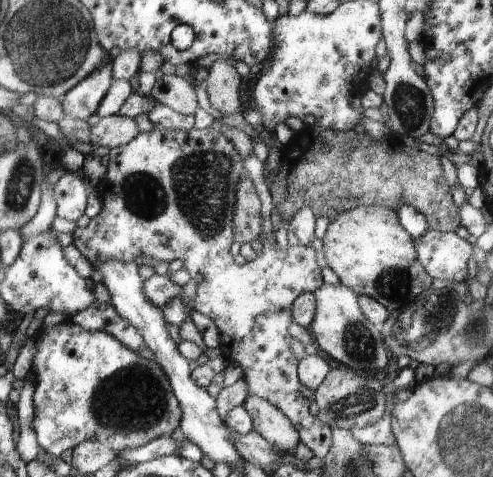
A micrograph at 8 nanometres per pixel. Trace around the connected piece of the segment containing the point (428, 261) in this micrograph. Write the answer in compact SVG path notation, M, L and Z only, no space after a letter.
M430 229L416 241L418 260L430 278L439 278L446 283L465 281L472 245L455 232L443 233Z

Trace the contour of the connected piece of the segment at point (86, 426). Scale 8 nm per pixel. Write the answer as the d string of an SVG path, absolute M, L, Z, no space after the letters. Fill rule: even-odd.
M63 321L45 328L45 331L40 334L41 339L38 343L38 350L32 360L30 372L35 373L35 390L33 395L34 419L32 420L32 428L36 432L37 442L43 451L46 451L53 457L60 457L64 450L72 450L80 443L85 441L98 441L100 444L112 449L116 454L120 453L125 448L136 448L148 444L156 437L167 437L179 428L182 411L180 403L174 398L172 388L170 388L169 378L166 373L160 368L160 365L151 359L145 359L139 353L126 348L125 344L116 340L114 335L108 334L104 331L87 331L81 325L72 322Z

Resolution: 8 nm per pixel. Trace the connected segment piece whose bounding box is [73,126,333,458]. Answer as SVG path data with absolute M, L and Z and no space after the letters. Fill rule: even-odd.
M154 126L154 128L147 133L141 133L135 139L132 139L127 145L109 149L109 162L105 166L107 168L106 174L102 180L102 184L95 187L96 193L102 200L101 212L91 218L88 226L85 228L76 227L73 231L73 244L76 248L92 263L100 261L116 259L119 261L134 261L137 256L150 256L156 258L156 260L165 260L171 263L173 260L180 259L184 263L184 268L188 270L191 278L195 278L197 284L196 297L194 298L193 308L208 316L214 321L214 324L218 327L222 346L231 348L227 352L227 360L232 362L238 362L244 369L243 379L246 381L248 387L249 396L257 396L262 400L267 400L270 404L273 404L283 412L294 425L294 428L298 431L299 439L312 450L314 456L318 458L324 458L329 451L330 445L333 443L333 430L327 424L324 424L318 417L310 414L309 405L310 401L300 395L298 388L300 388L301 380L297 375L297 364L299 363L294 357L292 350L290 349L290 343L294 339L289 333L289 326L293 322L291 316L291 306L294 300L304 293L316 292L324 282L322 281L321 267L316 263L316 251L312 247L302 247L300 245L289 246L288 248L281 250L277 248L276 238L262 240L263 249L260 256L252 262L246 262L244 265L236 266L233 253L230 252L230 246L232 246L232 208L234 208L234 192L237 192L237 184L240 182L245 168L243 167L243 158L236 150L236 147L228 140L222 133L215 131L212 128L208 129L196 129L192 127L189 131L179 131L174 129L160 129Z

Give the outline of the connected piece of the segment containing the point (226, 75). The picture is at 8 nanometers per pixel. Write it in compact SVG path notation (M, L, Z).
M216 61L209 68L208 78L204 83L212 108L225 116L238 114L242 106L240 84L242 80L234 66L225 61Z

